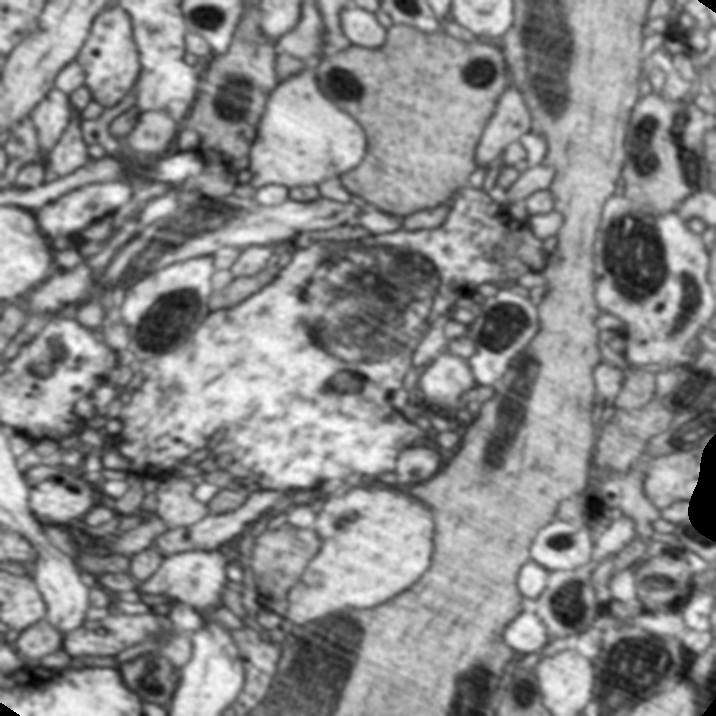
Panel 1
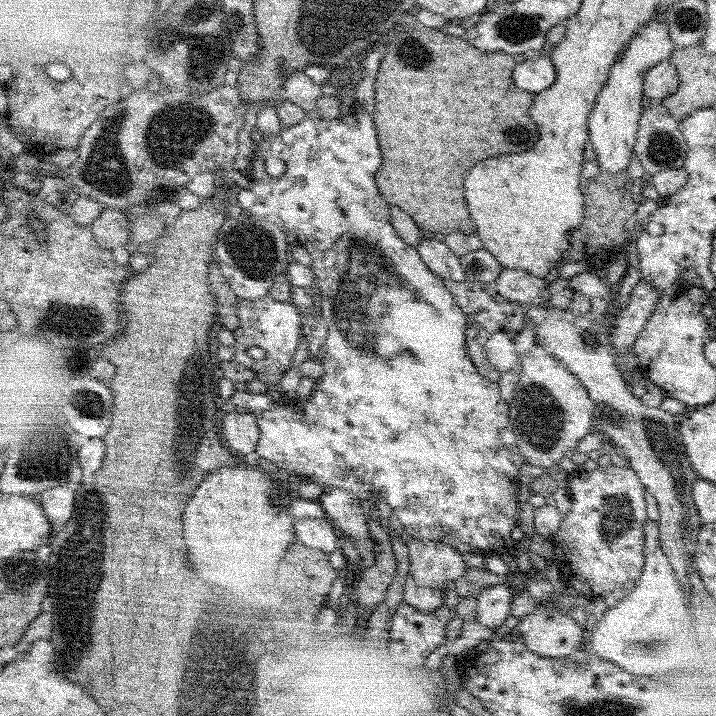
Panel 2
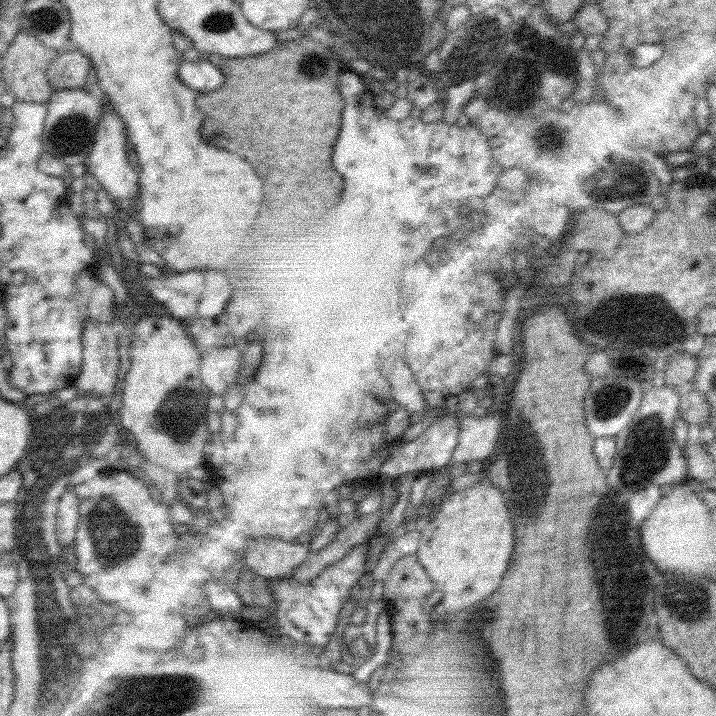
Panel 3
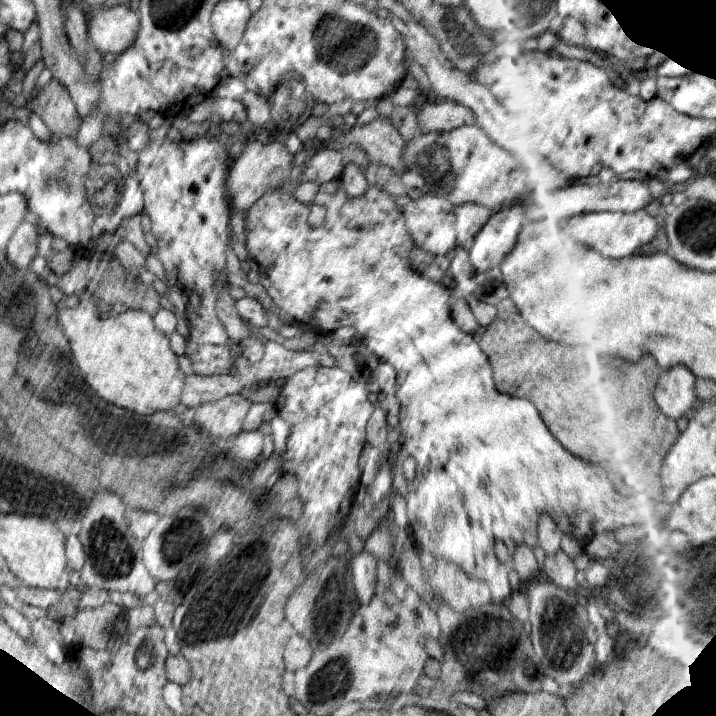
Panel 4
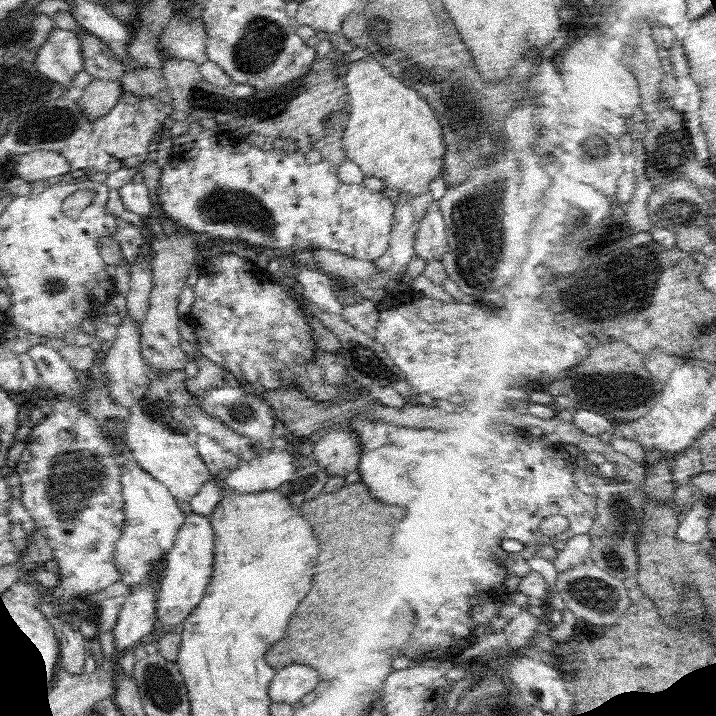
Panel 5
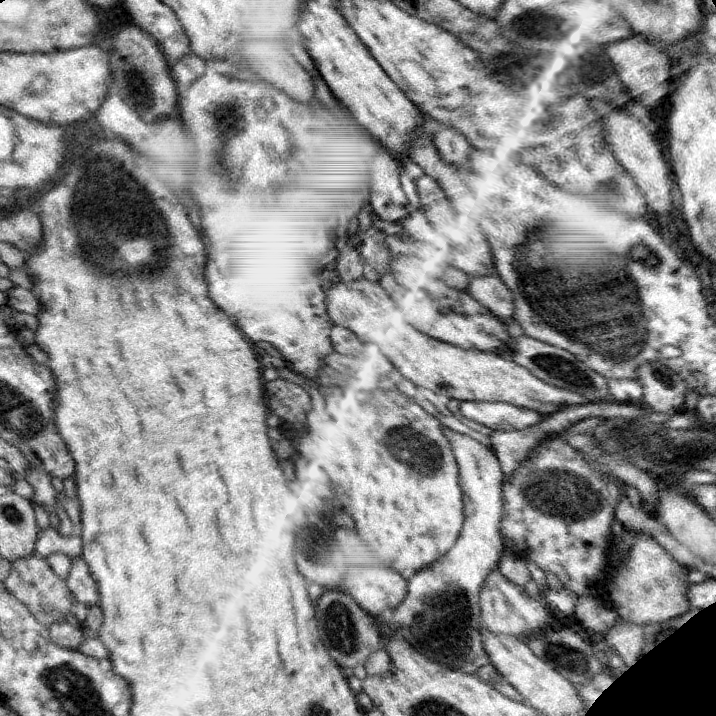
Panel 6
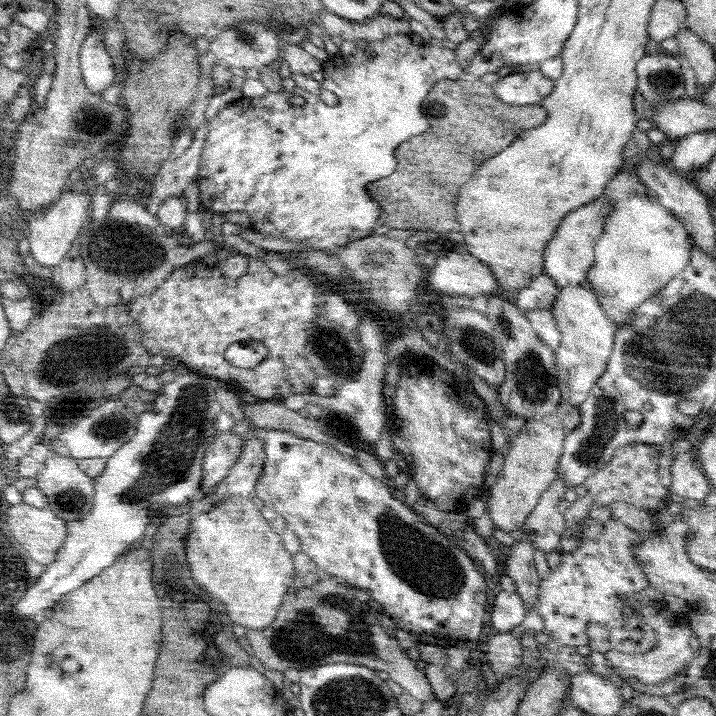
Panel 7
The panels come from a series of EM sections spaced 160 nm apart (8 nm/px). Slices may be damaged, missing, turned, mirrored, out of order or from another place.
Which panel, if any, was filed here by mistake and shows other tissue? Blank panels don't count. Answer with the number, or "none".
6

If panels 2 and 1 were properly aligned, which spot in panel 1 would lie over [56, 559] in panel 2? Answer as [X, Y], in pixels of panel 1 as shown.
[501, 683]

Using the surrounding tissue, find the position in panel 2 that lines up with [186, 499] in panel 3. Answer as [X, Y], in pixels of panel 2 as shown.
[540, 497]

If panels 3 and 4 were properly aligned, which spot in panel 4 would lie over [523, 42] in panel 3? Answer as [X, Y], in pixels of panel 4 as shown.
[540, 677]

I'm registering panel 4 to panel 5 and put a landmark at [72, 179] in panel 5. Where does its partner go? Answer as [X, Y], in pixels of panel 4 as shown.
[232, 37]

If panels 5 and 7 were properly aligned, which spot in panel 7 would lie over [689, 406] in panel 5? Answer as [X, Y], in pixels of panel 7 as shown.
[62, 208]

